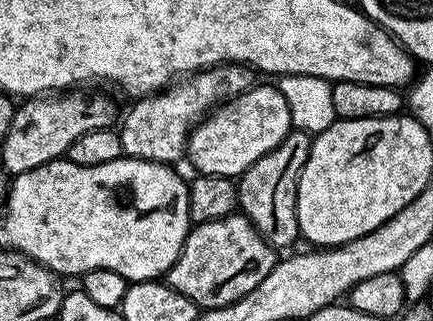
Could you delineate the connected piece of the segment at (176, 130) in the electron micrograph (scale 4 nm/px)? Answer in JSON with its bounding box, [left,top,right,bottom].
[118,65,256,166]

